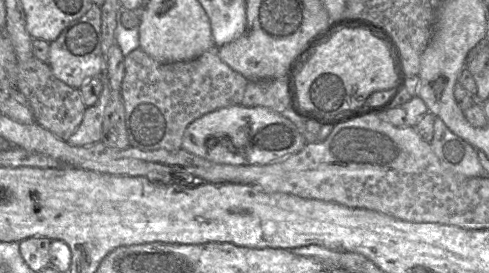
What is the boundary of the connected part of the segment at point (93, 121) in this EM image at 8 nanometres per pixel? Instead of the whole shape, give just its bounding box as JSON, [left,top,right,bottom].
[66,73,110,147]

